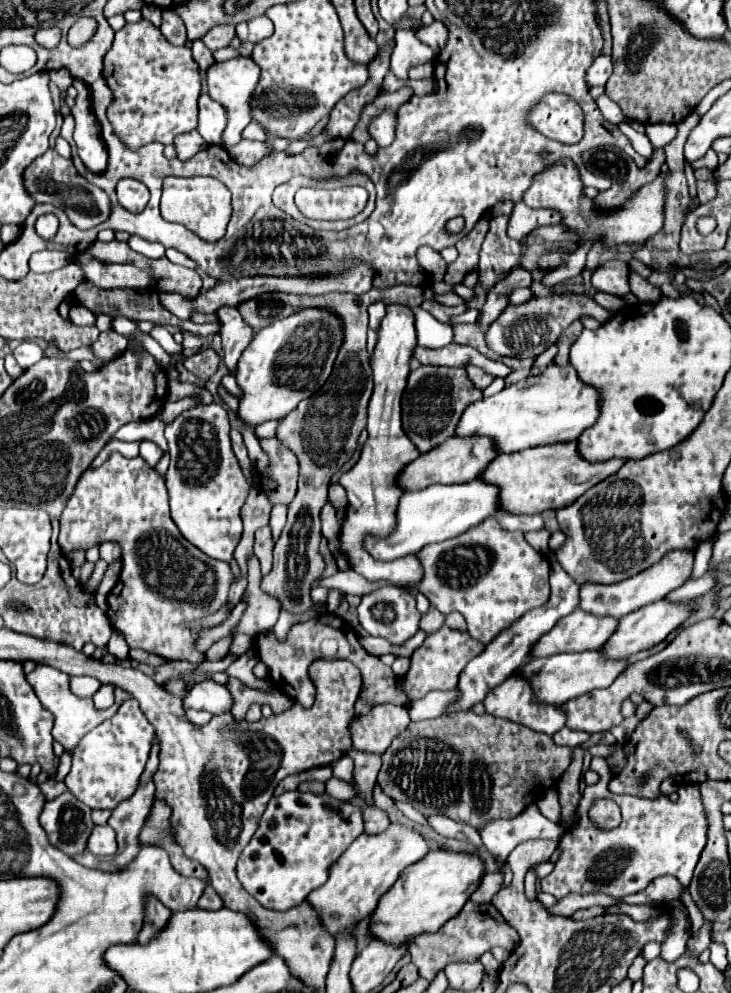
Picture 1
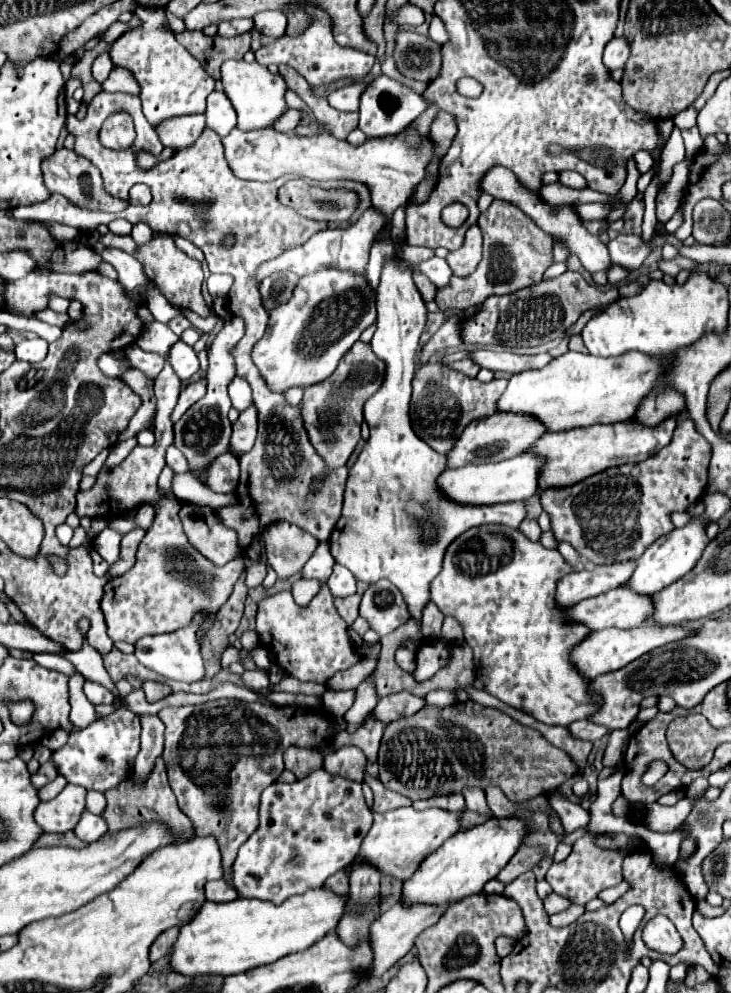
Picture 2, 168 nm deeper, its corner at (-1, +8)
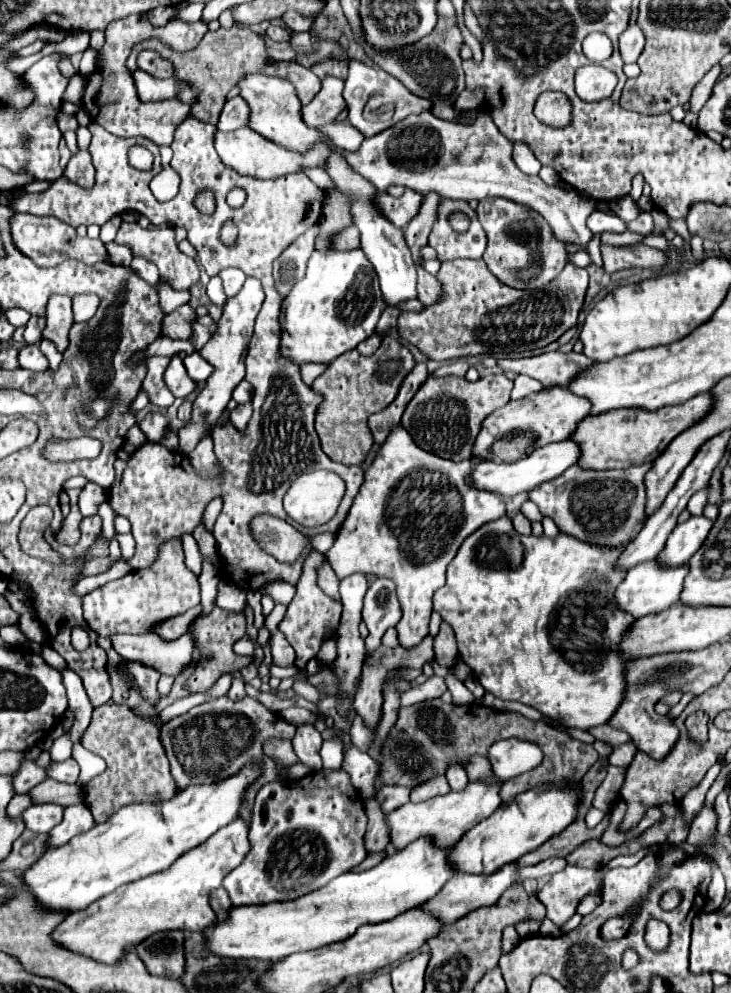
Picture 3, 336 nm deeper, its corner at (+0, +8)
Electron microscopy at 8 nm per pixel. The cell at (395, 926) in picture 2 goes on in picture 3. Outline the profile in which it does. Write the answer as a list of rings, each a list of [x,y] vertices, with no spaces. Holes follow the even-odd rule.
[[[506,863],[502,869],[498,869],[492,875],[458,873],[458,875],[454,875],[454,879],[450,879],[450,883],[446,883],[446,887],[442,887],[442,891],[434,899],[430,899],[430,903],[426,903],[426,907],[434,907],[434,911],[438,911],[438,915],[442,915],[442,919],[450,919],[450,923],[454,923],[478,907],[494,905],[500,899],[500,895],[516,883],[516,879],[518,879],[516,863]]]

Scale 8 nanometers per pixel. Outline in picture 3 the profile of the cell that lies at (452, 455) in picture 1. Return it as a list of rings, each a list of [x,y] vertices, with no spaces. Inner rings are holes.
[[[548,387],[540,393],[532,393],[526,399],[510,401],[506,407],[488,415],[482,423],[482,431],[476,439],[474,455],[484,457],[494,463],[512,463],[518,461],[530,451],[544,447],[546,443],[568,439],[578,423],[590,415],[592,403],[586,397],[574,395],[568,387]]]

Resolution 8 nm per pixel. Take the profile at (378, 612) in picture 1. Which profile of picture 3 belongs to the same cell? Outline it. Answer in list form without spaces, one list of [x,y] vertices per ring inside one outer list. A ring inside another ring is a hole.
[[[376,579],[364,599],[364,623],[370,631],[366,637],[366,649],[372,651],[380,647],[380,639],[388,627],[394,627],[400,621],[402,609],[396,597],[396,585],[390,579]]]

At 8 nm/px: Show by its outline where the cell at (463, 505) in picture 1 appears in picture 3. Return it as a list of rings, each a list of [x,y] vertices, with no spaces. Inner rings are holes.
[[[566,439],[566,441],[548,443],[544,447],[538,447],[528,457],[520,459],[518,463],[490,463],[490,461],[480,463],[472,469],[470,483],[478,489],[486,489],[486,491],[492,491],[492,493],[498,493],[504,497],[512,497],[518,493],[526,493],[526,491],[538,487],[540,483],[562,475],[568,467],[576,465],[578,459],[580,459],[580,445],[572,439]]]

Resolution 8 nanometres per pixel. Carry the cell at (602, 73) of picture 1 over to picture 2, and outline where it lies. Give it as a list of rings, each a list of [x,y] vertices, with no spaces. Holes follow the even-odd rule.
[[[613,37],[605,47],[603,63],[609,71],[615,71],[615,69],[623,67],[623,63],[627,61],[627,55],[629,55],[629,47],[623,41],[623,37]]]

